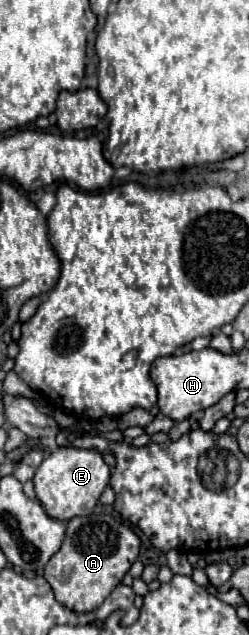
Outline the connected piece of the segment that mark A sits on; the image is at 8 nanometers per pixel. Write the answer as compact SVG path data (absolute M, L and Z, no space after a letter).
M91 514L71 518L61 550L47 562L45 580L55 592L55 598L75 612L95 610L111 590L123 580L139 554L139 538L117 516Z

